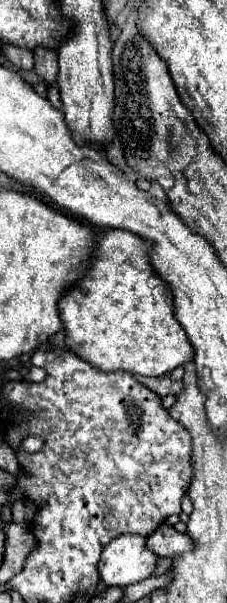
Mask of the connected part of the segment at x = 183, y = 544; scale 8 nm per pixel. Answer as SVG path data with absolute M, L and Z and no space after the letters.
M163 523L157 529L157 533L147 537L145 545L149 551L153 551L159 557L175 557L183 551L189 551L193 541L189 541L189 537L185 533L177 533L175 527L169 527L167 523Z

